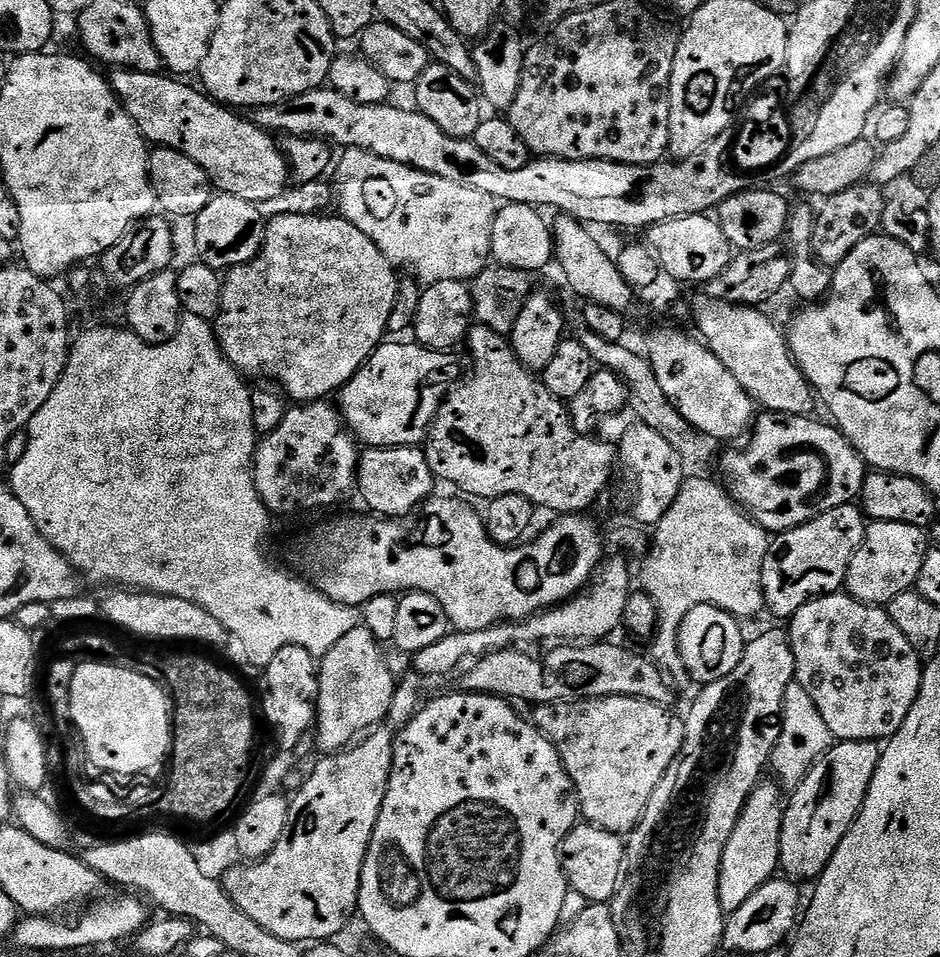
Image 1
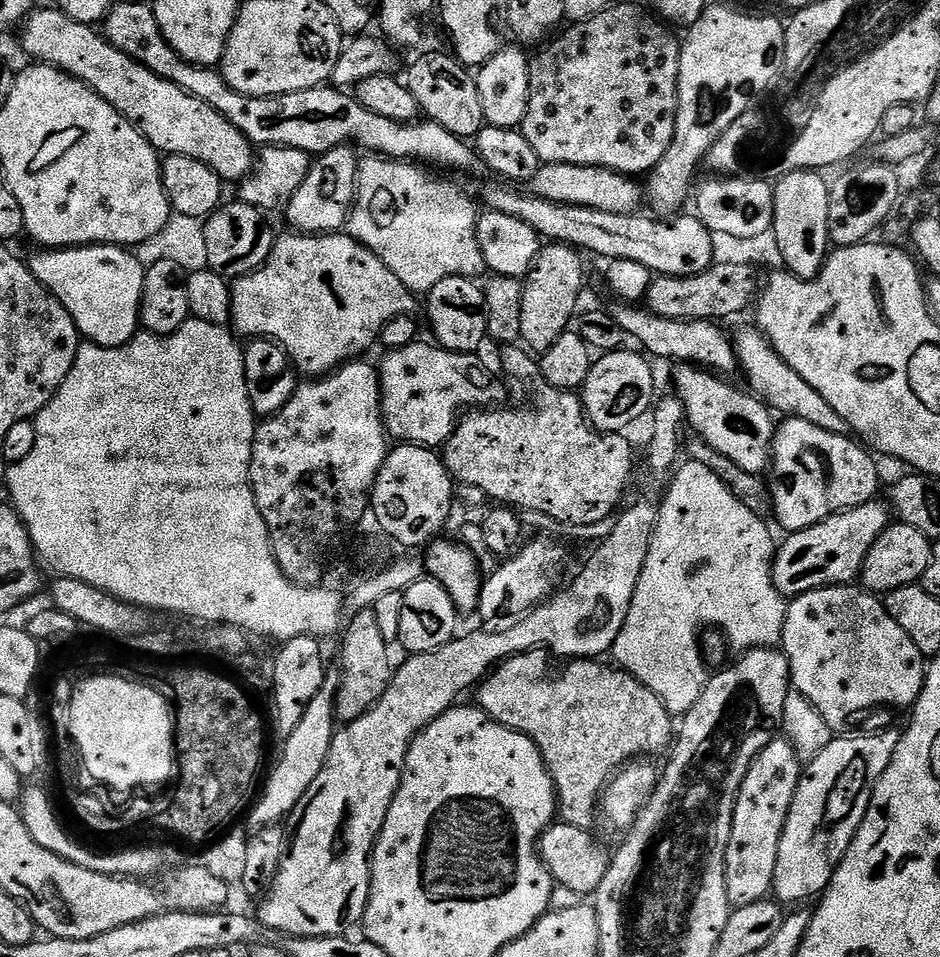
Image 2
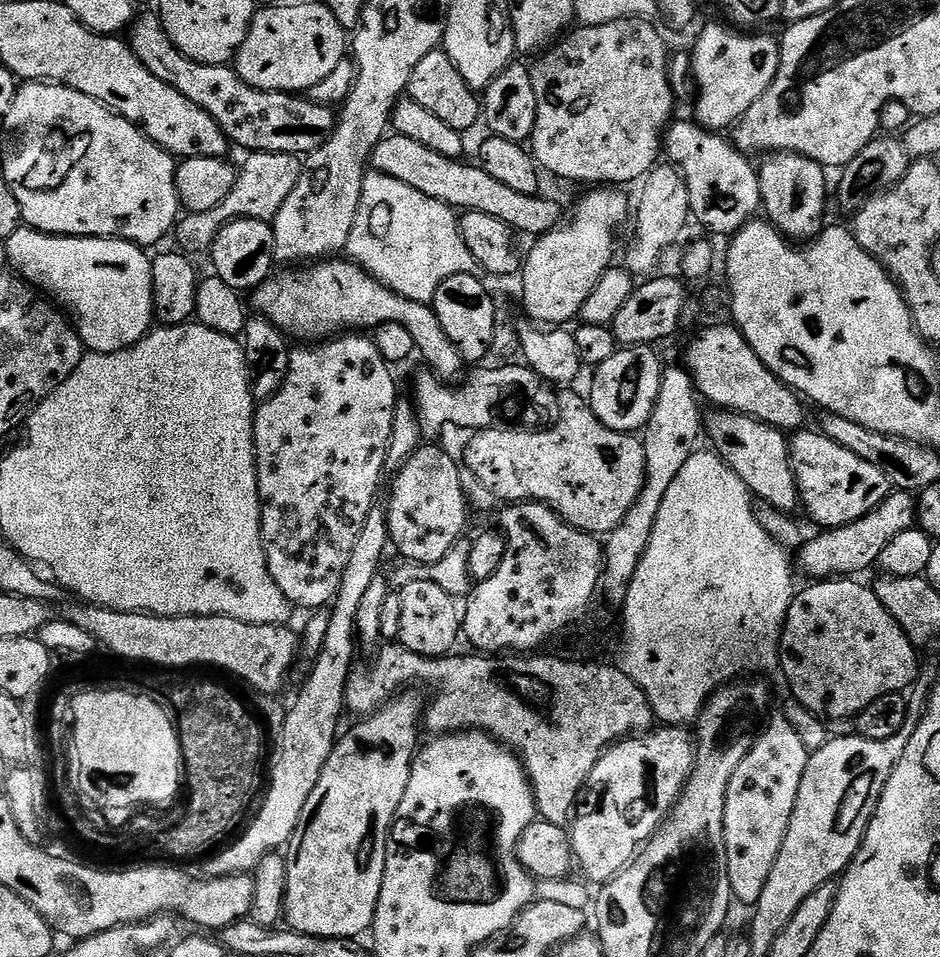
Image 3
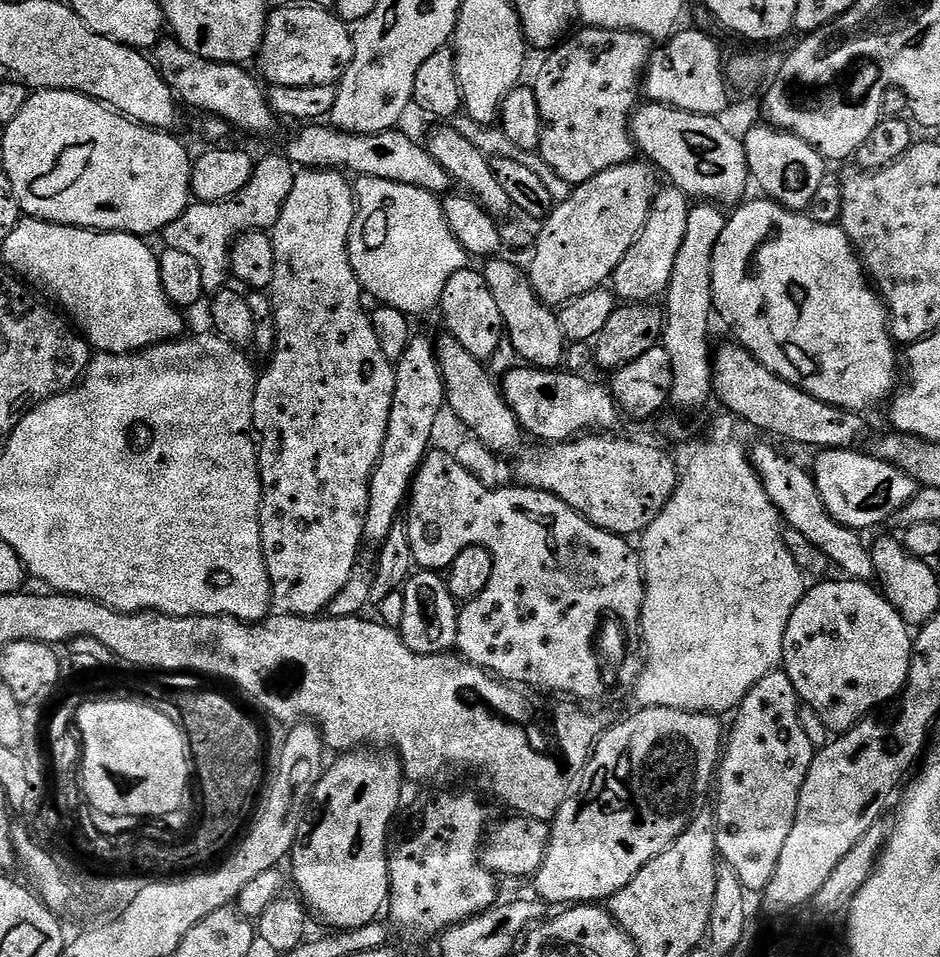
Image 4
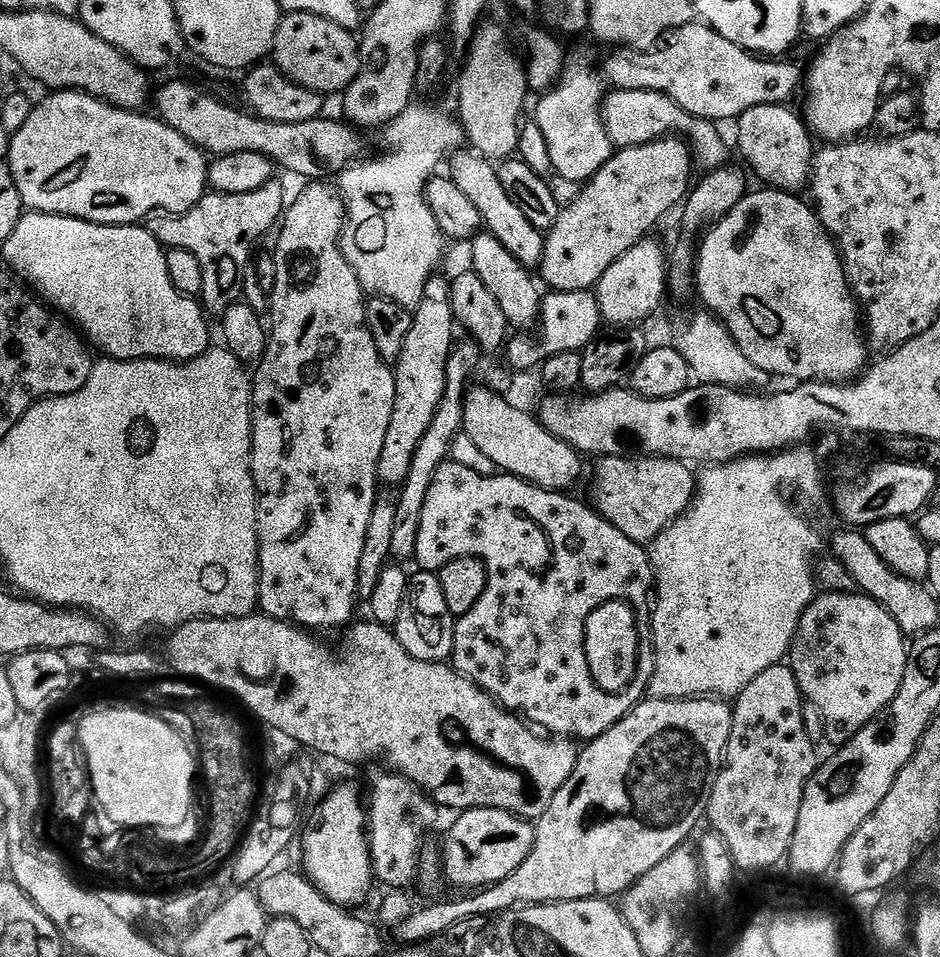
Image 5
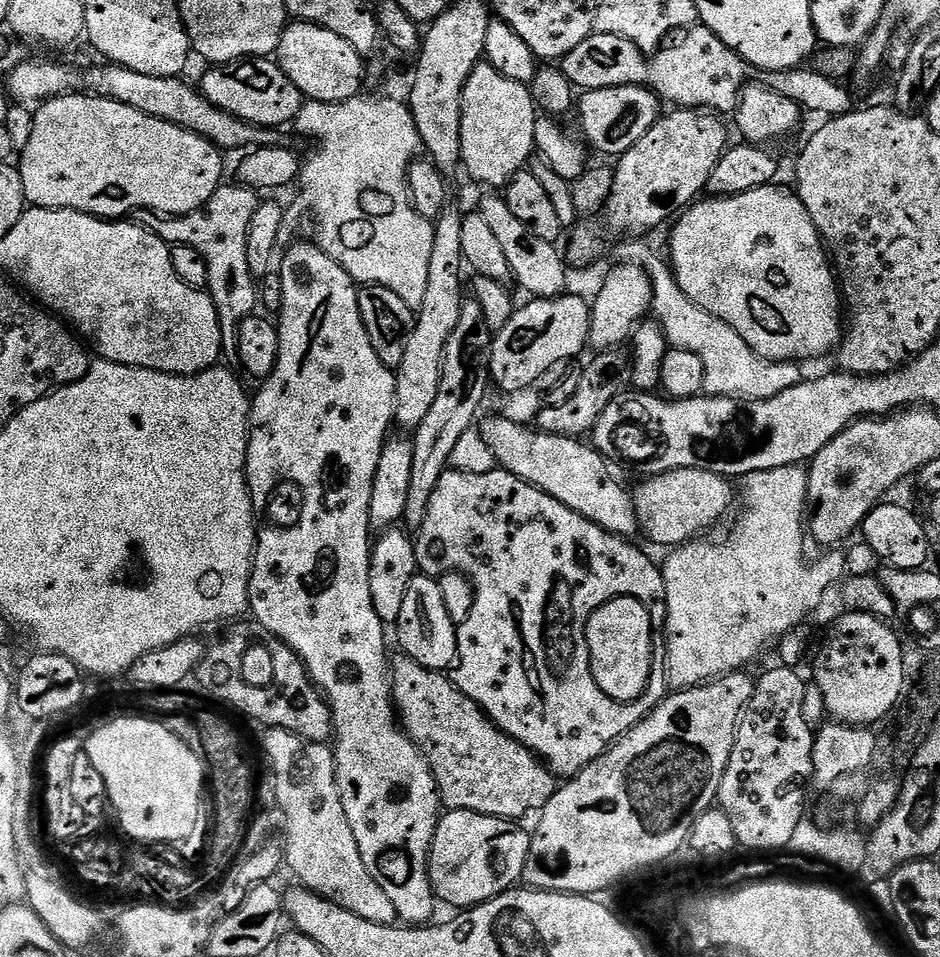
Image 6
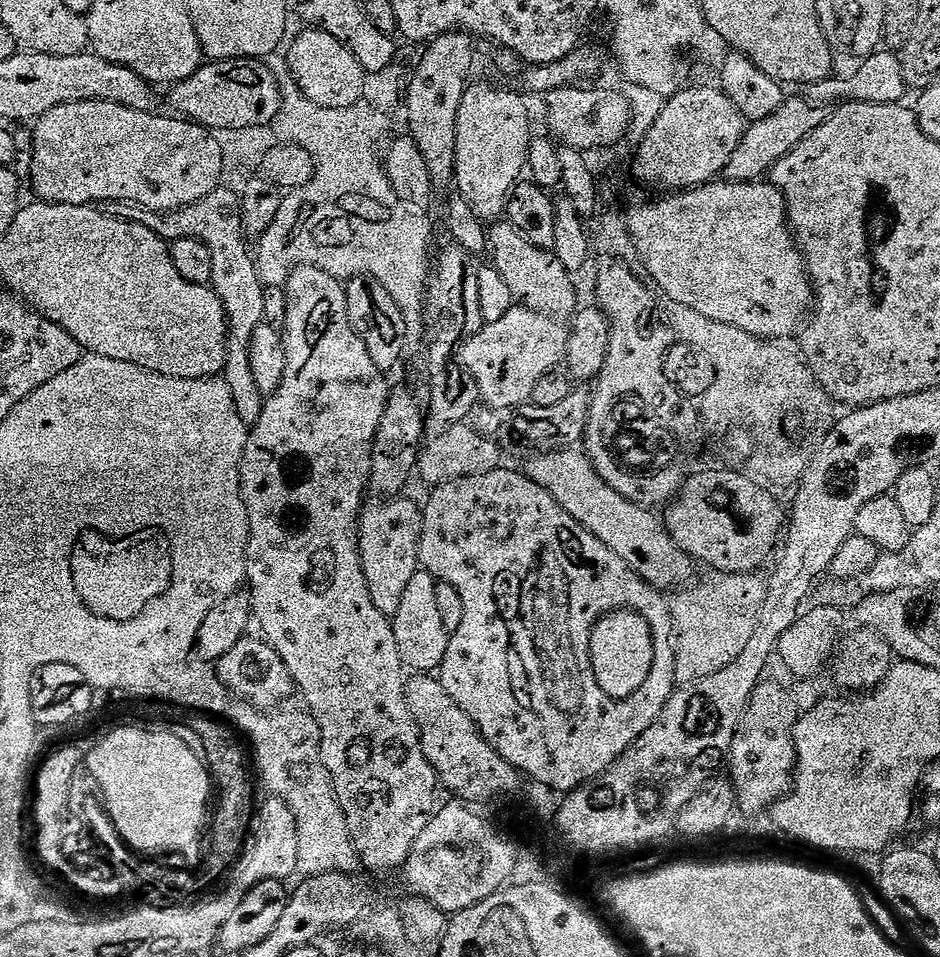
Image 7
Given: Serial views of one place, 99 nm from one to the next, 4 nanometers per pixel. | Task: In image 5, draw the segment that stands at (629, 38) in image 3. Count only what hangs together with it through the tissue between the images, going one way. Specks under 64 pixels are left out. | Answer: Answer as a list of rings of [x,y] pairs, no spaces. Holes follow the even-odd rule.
[[[569,63],[563,69],[556,83],[537,99],[540,101],[536,104],[534,122],[540,127],[542,135],[546,138],[546,146],[550,146],[550,162],[553,173],[583,185],[591,180],[594,174],[598,174],[600,167],[612,157],[614,146],[604,133],[602,123],[602,101],[606,92],[602,87],[601,77],[593,69],[592,73],[584,64],[571,64]]]

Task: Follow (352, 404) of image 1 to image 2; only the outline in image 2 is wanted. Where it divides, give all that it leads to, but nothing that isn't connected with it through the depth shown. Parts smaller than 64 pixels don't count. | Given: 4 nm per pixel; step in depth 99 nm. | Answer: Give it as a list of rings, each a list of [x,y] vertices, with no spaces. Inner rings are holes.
[[[417,342],[393,348],[387,355],[378,364],[380,410],[387,435],[393,441],[439,449],[452,436],[461,413],[473,406],[491,405],[488,403],[500,396],[496,384],[484,389],[481,357],[471,352],[448,352],[432,342]]]

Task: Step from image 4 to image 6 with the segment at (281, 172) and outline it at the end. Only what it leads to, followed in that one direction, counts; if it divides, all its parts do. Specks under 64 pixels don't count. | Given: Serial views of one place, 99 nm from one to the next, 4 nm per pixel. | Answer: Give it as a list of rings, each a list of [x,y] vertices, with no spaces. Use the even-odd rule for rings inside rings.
[[[225,183],[206,201],[206,203],[185,216],[165,216],[145,208],[135,213],[135,223],[148,232],[155,234],[170,246],[194,246],[202,258],[206,258],[208,271],[207,293],[212,297],[218,310],[220,329],[222,330],[222,356],[229,365],[239,365],[238,330],[247,316],[253,315],[258,308],[258,284],[253,280],[249,263],[246,262],[247,236],[250,224],[258,210],[261,197],[257,189],[246,188],[239,183]],[[258,196],[258,197],[256,197]],[[257,288],[257,292],[256,292]],[[257,304],[257,308],[256,308]],[[232,363],[232,364],[231,364]]]

